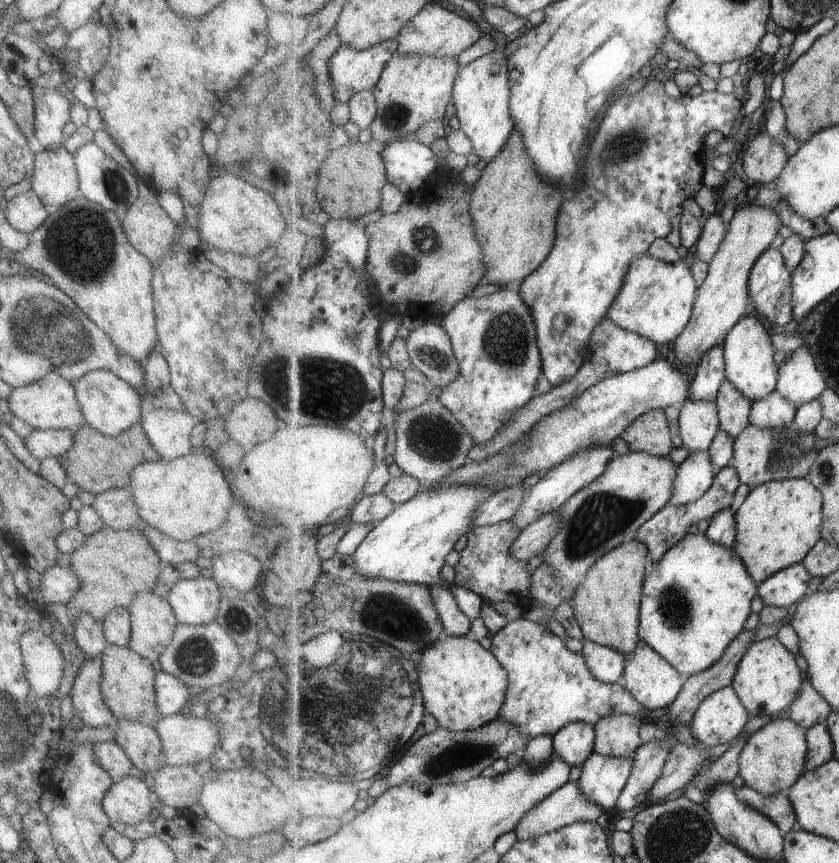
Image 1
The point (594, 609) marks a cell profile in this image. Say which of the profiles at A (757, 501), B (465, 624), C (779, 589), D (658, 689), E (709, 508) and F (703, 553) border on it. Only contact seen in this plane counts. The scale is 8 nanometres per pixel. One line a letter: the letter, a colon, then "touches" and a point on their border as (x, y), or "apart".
A: apart
B: apart
C: apart
D: touches (635, 648)
E: touches (647, 546)
F: touches (641, 601)

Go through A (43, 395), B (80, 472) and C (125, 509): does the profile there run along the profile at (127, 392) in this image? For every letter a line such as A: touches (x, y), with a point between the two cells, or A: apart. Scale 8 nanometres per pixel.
A: touches (77, 403)
B: touches (106, 434)
C: apart

